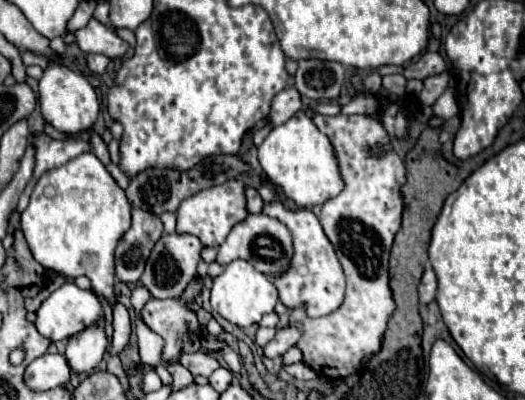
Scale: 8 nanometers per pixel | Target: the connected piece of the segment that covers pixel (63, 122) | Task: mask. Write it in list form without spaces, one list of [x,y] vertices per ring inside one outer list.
[[[50,61],[40,77],[40,107],[44,119],[58,131],[78,135],[94,125],[100,113],[100,101],[94,87],[82,73],[72,71],[60,61]]]

